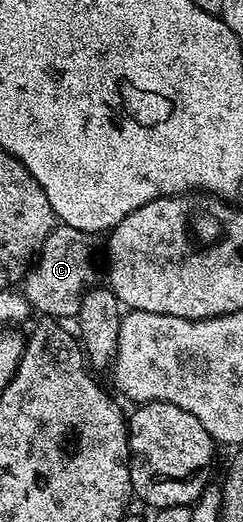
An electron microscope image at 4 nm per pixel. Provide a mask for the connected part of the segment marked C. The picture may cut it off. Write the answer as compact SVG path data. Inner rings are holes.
M57 224L50 236L46 236L34 265L22 279L22 295L33 311L49 314L52 320L75 319L79 315L80 301L92 278L92 253L96 250L96 242L92 238L95 237L89 231L63 224Z

